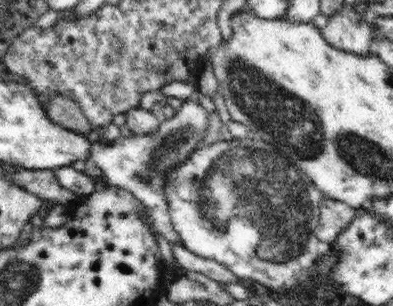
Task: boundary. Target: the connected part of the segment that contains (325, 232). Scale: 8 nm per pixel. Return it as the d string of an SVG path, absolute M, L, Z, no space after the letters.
M324 198L324 202L320 204L320 219L316 228L316 237L331 246L336 242L338 234L346 230L348 224L352 224L358 210L352 209L348 203L331 198Z

